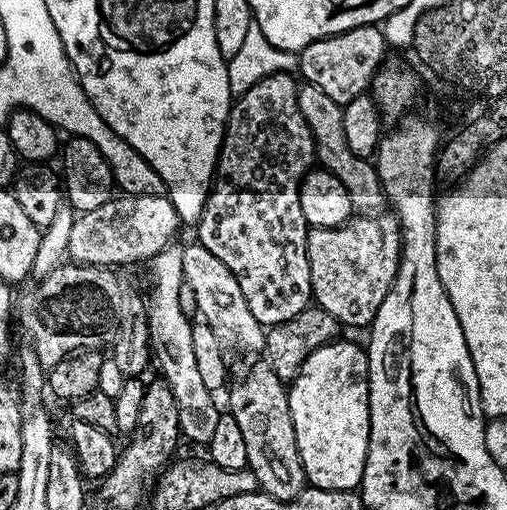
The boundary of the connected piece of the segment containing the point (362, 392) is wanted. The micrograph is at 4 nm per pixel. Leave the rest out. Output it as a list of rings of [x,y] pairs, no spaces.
[[[335,340],[316,348],[312,356],[308,356],[302,365],[302,371],[289,383],[290,411],[292,412],[292,424],[296,428],[296,448],[300,452],[300,460],[304,464],[307,483],[315,490],[353,490],[357,491],[362,484],[366,457],[368,456],[368,440],[370,439],[370,359],[367,351],[362,350],[354,342],[342,342]]]

